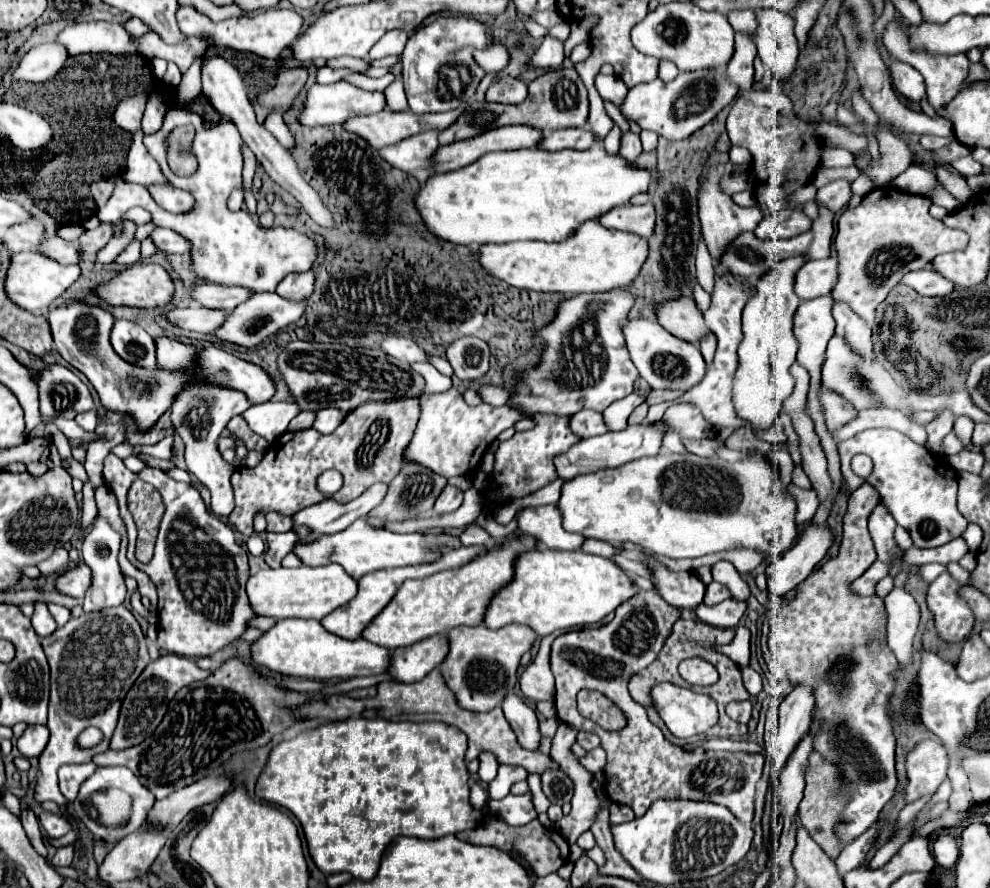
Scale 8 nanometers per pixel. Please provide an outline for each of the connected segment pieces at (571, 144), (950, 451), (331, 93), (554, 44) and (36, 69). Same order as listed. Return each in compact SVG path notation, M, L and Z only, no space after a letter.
M558 129L556 133L550 133L542 139L540 147L548 151L560 151L560 149L590 149L596 145L596 135L590 129Z
M948 433L942 439L942 453L944 455L956 455L956 453L960 453L960 449L962 449L962 443L954 433Z
M338 81L332 85L314 85L308 91L308 99L306 99L306 107L300 115L300 123L302 125L332 125L332 123L344 123L350 117L356 115L372 115L372 113L380 113L386 109L386 97L382 91L364 91L348 81Z
M548 35L542 41L542 45L536 49L530 65L532 67L546 67L546 69L552 67L552 69L556 69L556 67L562 65L562 61L564 61L564 43L556 37Z
M60 43L34 47L24 55L20 65L16 67L14 81L22 79L22 81L44 83L44 81L56 77L64 69L68 57L70 55L68 55L66 47Z

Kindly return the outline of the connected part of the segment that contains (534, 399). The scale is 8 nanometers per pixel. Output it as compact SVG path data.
M628 289L576 295L562 301L556 319L538 333L546 345L542 363L526 371L526 381L514 391L512 401L526 413L572 415L580 409L602 413L614 401L630 395L638 371L630 361L620 321L626 319L632 305L634 301Z

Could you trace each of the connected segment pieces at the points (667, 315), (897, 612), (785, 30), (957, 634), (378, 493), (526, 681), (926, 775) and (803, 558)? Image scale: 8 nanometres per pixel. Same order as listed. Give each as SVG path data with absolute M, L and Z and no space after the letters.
M684 297L684 301L668 301L668 305L660 305L656 315L664 329L676 333L676 337L684 337L684 341L698 343L708 331L708 327L704 327L702 311L694 301L688 301L688 297Z
M890 591L884 599L888 609L888 645L900 667L912 663L912 639L918 631L920 609L908 591Z
M756 9L756 47L766 69L782 81L792 75L798 59L794 17L778 9Z
M944 571L928 587L928 609L932 611L936 631L942 639L966 639L974 631L974 613L958 595L962 585Z
M376 483L370 489L366 489L358 499L350 501L350 503L338 503L338 501L322 501L316 505L308 505L304 511L298 511L292 516L293 527L305 525L310 529L308 537L300 539L298 543L310 543L316 537L322 535L332 535L338 533L342 529L346 529L354 519L366 515L370 509L374 509L386 493L386 485L384 483Z
M559 632L543 637L538 653L520 677L522 693L532 701L554 701L555 679L550 671L551 645Z
M932 739L920 741L906 757L906 803L912 803L926 795L934 795L940 783L946 779L946 767L948 757L944 747Z
M814 523L808 525L800 533L800 541L796 541L796 545L788 553L784 553L784 557L776 559L768 567L766 573L770 593L774 597L784 597L798 583L802 583L826 555L830 543L832 531L828 527L820 527Z

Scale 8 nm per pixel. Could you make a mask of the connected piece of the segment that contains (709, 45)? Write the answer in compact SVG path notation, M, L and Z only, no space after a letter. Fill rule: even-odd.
M674 3L678 9L668 11L664 5L654 9L656 21L640 21L632 29L634 47L656 59L670 59L680 71L724 67L734 53L734 29L726 15L716 11L704 11L690 3Z

